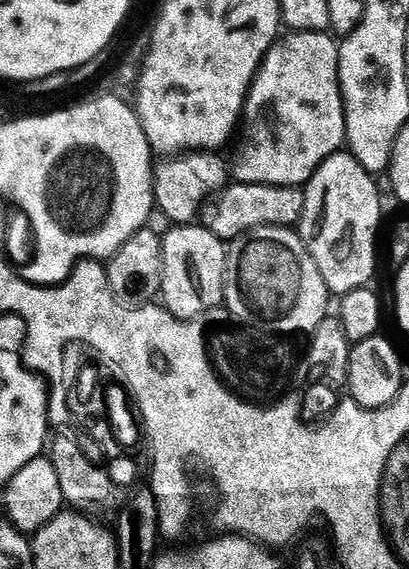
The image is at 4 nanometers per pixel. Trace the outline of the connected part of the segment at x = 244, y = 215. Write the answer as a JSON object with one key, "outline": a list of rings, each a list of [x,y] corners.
{"outline":[[[233,181],[199,209],[198,222],[223,240],[239,238],[258,226],[295,227],[304,211],[304,191],[299,186],[259,186]]]}

